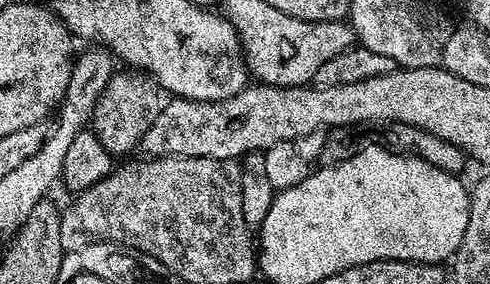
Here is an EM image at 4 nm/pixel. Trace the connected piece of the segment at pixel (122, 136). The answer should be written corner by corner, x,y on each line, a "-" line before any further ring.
116,71
111,74
109,83
105,83
105,91
101,91
101,95
95,104
95,110
91,112
91,120
89,128
92,133
97,135
97,139
101,141
101,147
105,147
105,151
111,153
112,158
119,159
122,153
135,153
139,148
141,139
145,135
145,131
149,131
149,127
153,123
153,119
157,119
161,108
161,90
154,80
148,74
142,71

